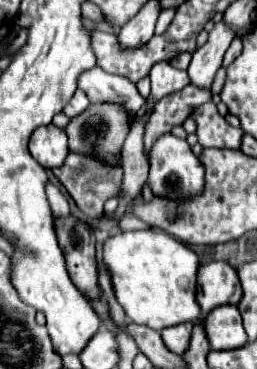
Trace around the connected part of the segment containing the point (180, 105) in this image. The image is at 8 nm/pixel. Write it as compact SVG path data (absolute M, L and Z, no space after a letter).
M188 84L180 92L172 93L159 100L146 124L146 136L144 136L146 150L150 150L150 146L156 142L158 136L168 134L174 126L182 124L192 114L192 110L196 110L196 106L210 102L210 98L212 98L210 90Z

